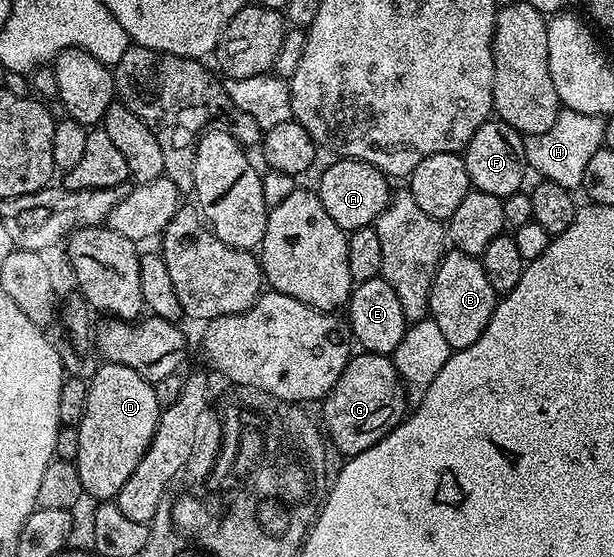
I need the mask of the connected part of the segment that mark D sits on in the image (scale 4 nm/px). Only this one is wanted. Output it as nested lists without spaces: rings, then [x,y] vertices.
[[[104,361],[87,382],[87,403],[85,416],[77,424],[80,444],[74,460],[77,472],[81,476],[84,495],[95,497],[95,500],[111,500],[119,493],[121,484],[133,476],[133,468],[145,456],[149,444],[153,440],[153,432],[157,428],[157,420],[161,407],[157,404],[157,396],[152,383],[133,372],[133,368],[125,368],[125,364]]]

